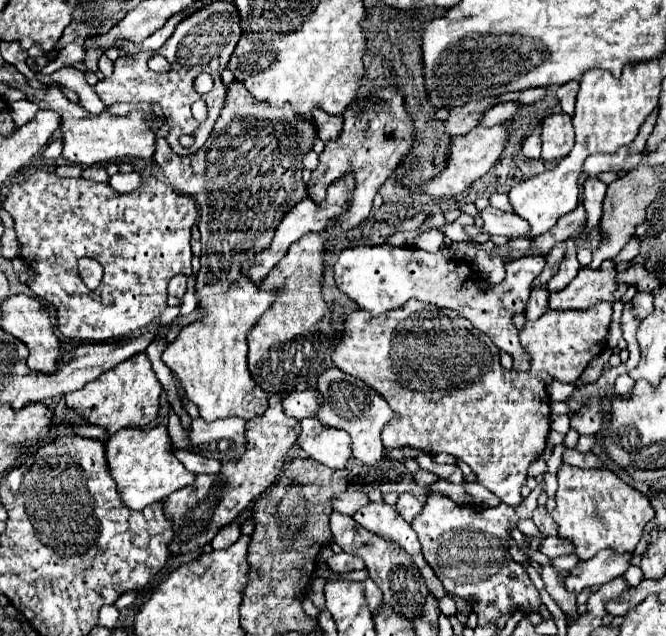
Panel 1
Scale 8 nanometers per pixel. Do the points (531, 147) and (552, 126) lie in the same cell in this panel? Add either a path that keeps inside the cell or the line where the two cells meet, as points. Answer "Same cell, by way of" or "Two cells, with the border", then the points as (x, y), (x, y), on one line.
Two cells, with the border (540, 159), (542, 151), (542, 119)

